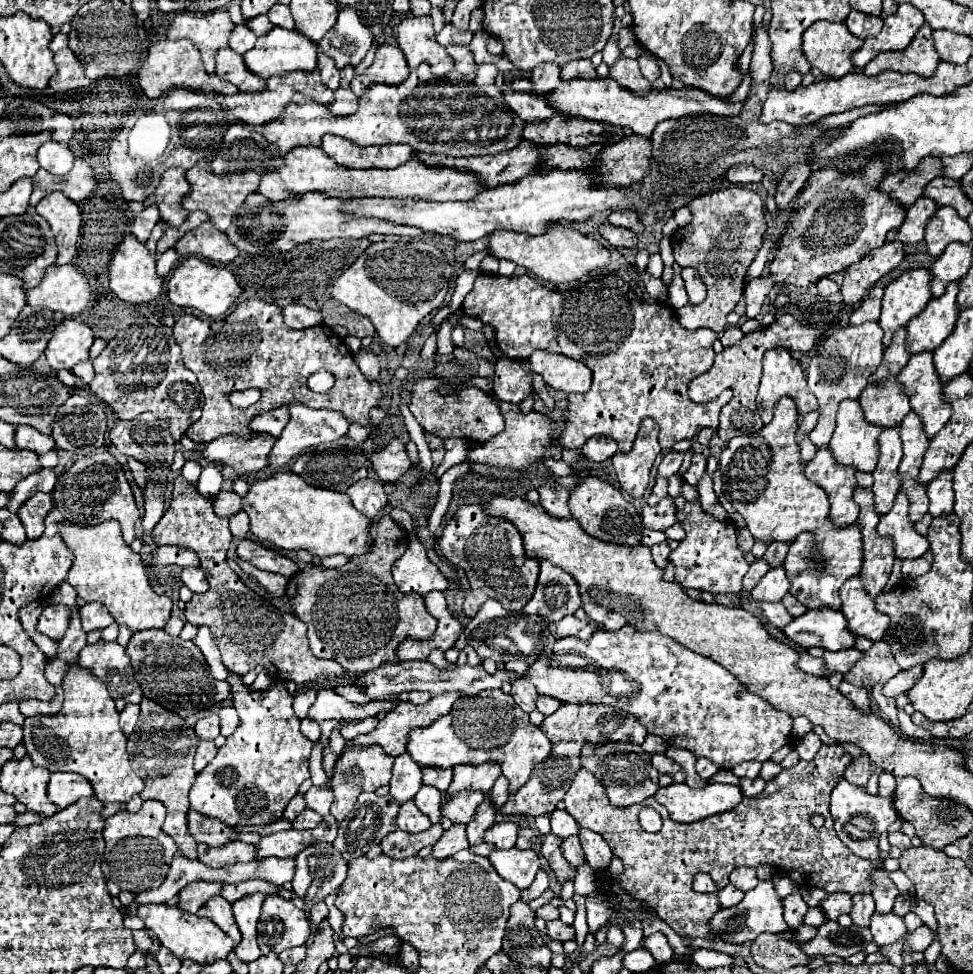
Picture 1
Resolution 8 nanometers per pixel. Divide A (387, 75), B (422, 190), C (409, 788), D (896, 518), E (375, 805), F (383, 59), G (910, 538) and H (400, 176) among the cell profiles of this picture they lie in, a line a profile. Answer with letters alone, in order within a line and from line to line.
A F
B H
C
D G
E

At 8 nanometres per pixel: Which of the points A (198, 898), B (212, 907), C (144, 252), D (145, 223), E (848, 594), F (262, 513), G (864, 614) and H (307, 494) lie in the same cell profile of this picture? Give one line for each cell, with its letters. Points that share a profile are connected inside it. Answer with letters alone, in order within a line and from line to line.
A
B
C
D
E G
F H

